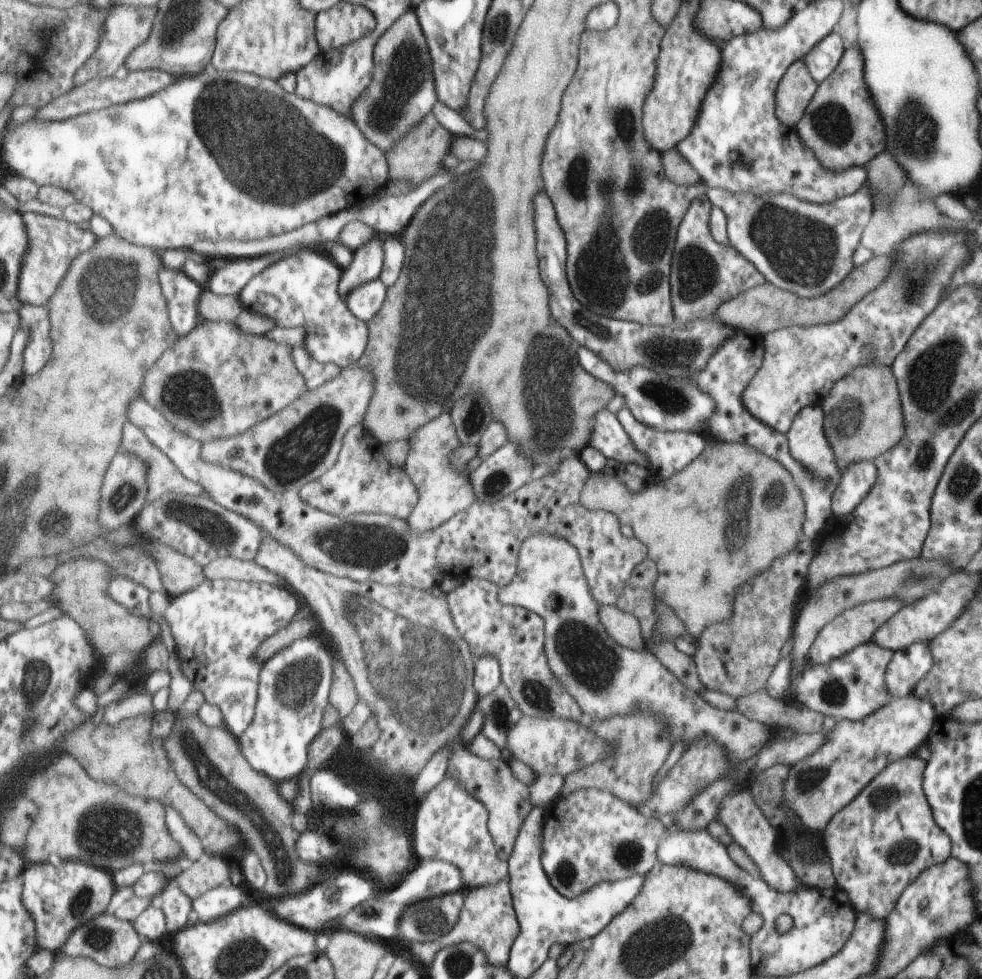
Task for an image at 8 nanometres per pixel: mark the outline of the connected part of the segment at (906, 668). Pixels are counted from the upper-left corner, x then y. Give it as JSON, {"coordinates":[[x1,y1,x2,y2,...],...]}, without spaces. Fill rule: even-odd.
{"coordinates":[[927,643,894,651,894,658,886,666,886,688,892,694,891,700,910,695,930,668,933,668,933,653]]}

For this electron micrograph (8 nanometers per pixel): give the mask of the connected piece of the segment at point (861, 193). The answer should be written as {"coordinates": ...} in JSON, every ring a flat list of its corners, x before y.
{"coordinates":[[704,185,704,196,709,197,712,206,724,212,730,245,743,253,761,271,768,283,810,300,842,284,842,280,853,271,852,256,862,232,872,218,872,192,866,185,852,196,826,204,806,202,792,194,742,194,707,185]]}

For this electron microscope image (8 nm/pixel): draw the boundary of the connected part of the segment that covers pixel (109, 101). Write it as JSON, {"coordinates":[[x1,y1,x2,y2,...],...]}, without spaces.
{"coordinates":[[125,65,119,70,117,76,90,80,90,82,86,84,77,86,72,92,66,94,66,96,61,96,49,105,41,107,36,117,40,122,60,122,60,120,68,120,68,118,74,118,74,116,80,116,92,111,148,98,148,96,152,96,152,94,158,94,158,92,162,92,162,90,170,88,172,84,176,84,176,80,179,80,179,78,176,78,174,74,164,72,164,70,154,69,149,66,141,71,131,71]]}

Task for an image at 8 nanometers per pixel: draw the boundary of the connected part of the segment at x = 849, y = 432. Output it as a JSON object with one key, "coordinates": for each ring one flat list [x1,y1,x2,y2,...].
{"coordinates":[[860,366,850,370,834,384,820,403,826,440,836,458,838,470,846,472,850,464,873,461,893,449,906,435,905,415,901,408,900,386,891,367]]}

